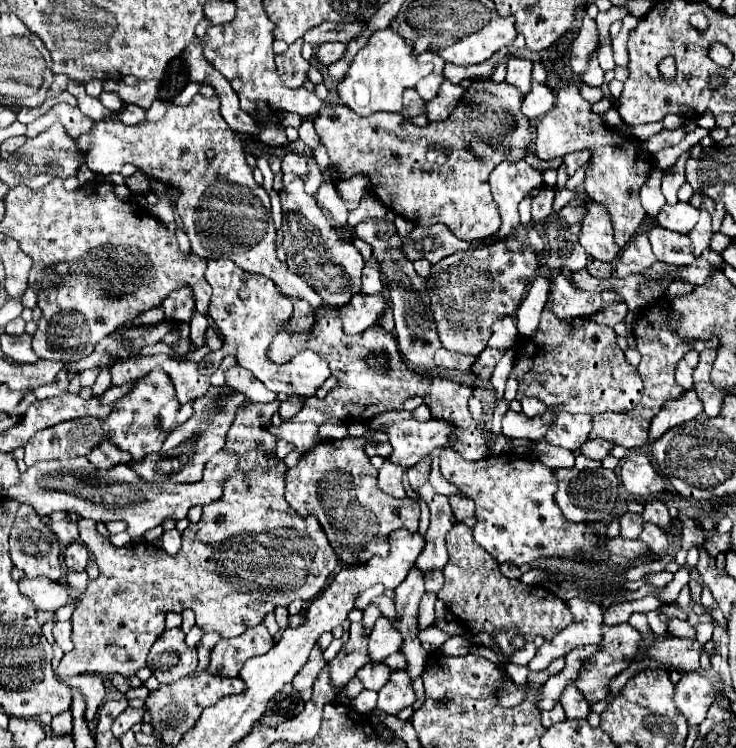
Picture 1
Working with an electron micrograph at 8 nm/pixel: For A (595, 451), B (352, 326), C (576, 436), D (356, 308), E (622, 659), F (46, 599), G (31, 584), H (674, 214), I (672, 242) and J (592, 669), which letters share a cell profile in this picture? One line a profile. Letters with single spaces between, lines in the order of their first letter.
A
B D
C
E J
F G
H
I

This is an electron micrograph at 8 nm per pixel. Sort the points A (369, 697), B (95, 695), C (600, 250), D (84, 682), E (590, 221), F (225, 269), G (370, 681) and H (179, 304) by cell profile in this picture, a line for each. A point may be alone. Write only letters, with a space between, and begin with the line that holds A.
A
B D
C E
F
G
H

